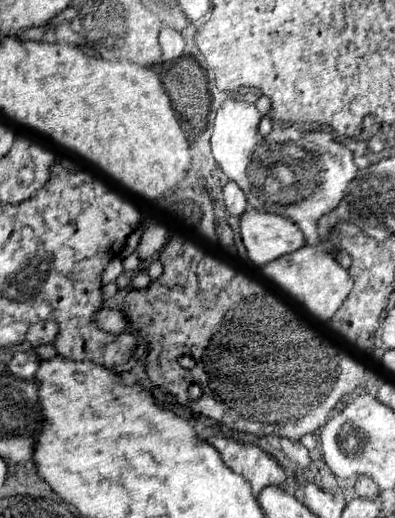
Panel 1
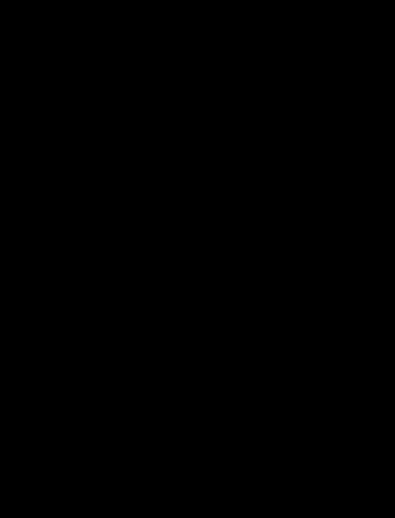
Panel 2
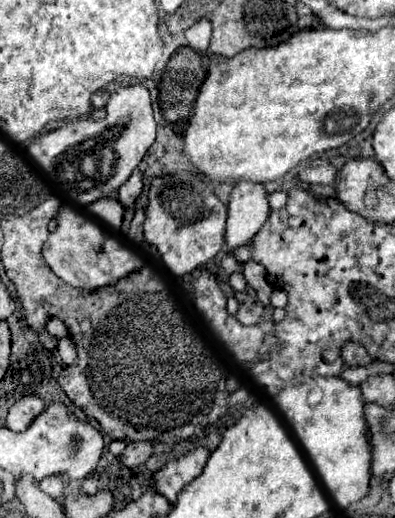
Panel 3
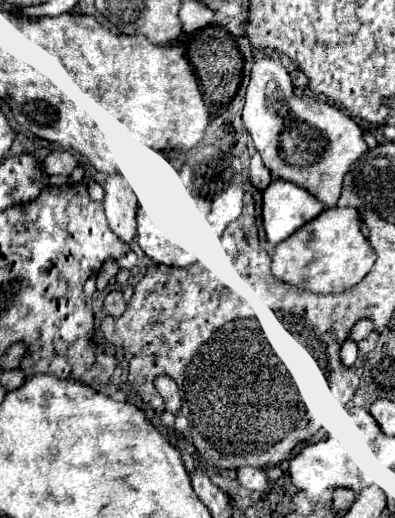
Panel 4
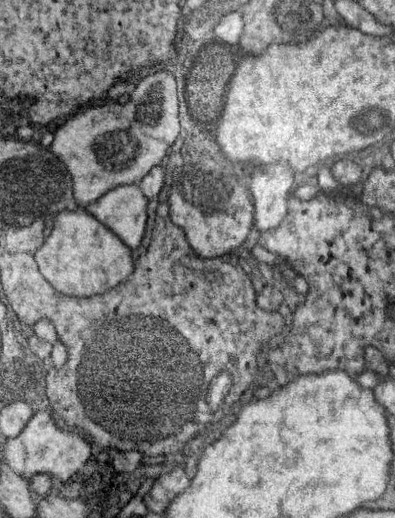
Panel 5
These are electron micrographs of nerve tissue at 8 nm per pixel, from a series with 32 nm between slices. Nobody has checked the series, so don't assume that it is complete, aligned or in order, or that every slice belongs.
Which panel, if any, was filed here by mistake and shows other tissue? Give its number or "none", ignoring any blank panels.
none

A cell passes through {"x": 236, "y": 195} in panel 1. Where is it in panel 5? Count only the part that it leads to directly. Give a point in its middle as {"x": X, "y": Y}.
{"x": 152, "y": 185}

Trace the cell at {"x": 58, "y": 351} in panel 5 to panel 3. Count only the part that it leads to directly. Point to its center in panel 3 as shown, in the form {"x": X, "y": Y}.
{"x": 67, "y": 349}

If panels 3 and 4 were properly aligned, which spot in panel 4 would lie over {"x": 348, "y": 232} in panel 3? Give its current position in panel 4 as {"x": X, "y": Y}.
{"x": 33, "y": 223}

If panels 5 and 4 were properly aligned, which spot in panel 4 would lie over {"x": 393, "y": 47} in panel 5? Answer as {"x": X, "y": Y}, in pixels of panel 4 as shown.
{"x": 28, "y": 27}

